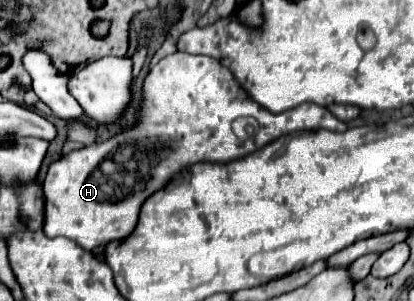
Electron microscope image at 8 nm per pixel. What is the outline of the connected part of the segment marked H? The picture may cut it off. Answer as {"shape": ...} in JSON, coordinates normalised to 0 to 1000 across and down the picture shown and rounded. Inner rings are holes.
{"shape":[[[428,169],[418,183],[394,189],[350,256],[341,296],[341,349],[321,422],[273,449],[263,468],[171,502],[118,555],[104,608],[104,641],[109,641],[104,767],[114,787],[143,787],[143,781],[162,787],[215,834],[239,814],[258,814],[268,801],[297,801],[331,754],[345,668],[355,668],[365,641],[394,628],[413,601],[413,588],[432,581],[452,548],[476,535],[490,542],[572,535],[703,435],[761,435],[761,429],[795,429],[795,435],[829,442],[838,435],[838,415],[814,389],[800,389],[800,375],[785,355],[771,355],[761,342],[732,342],[684,375],[655,375],[597,316],[597,302],[568,269],[563,243],[543,216],[534,216],[534,203],[519,203],[514,189],[457,183]],[[572,389],[616,389],[626,409],[626,442],[592,468],[572,462],[568,442],[558,435],[558,409]]]}

